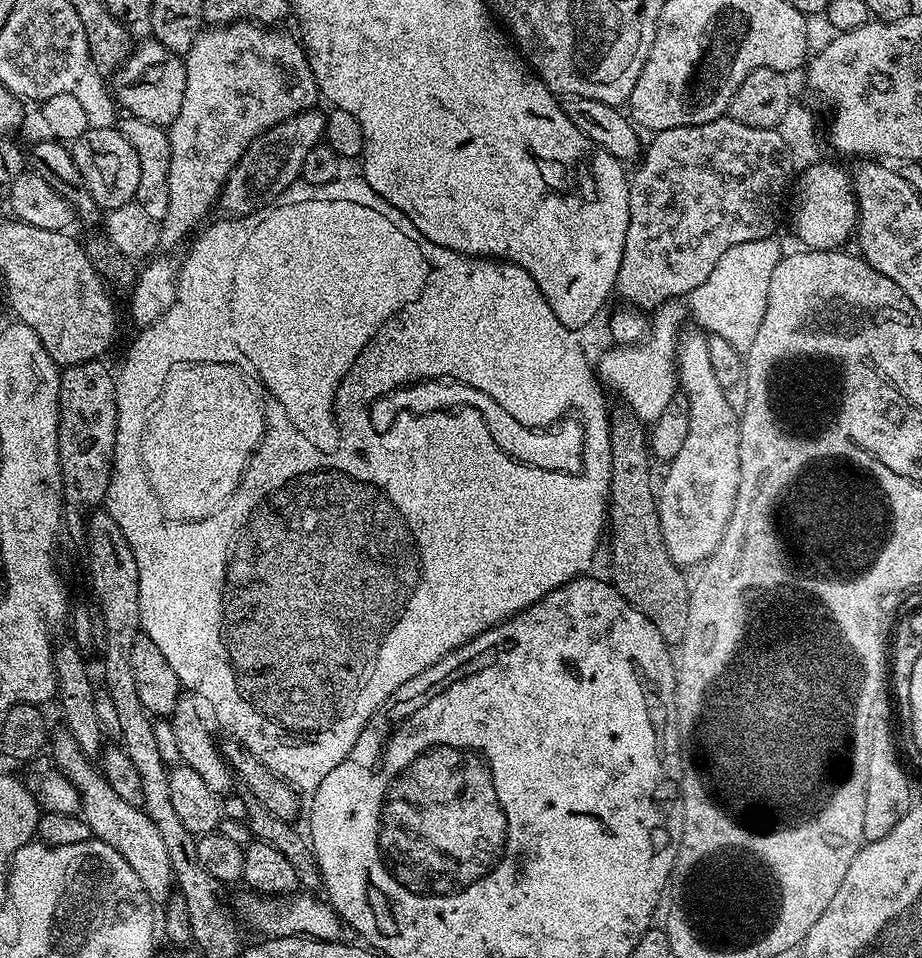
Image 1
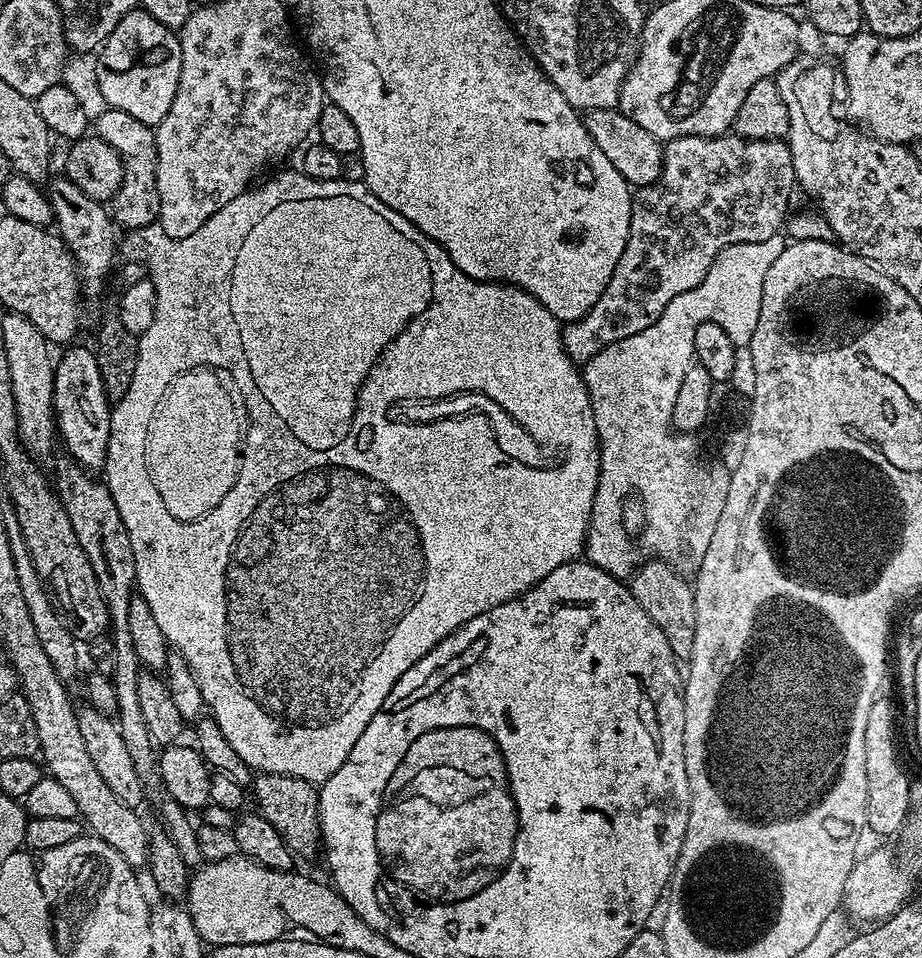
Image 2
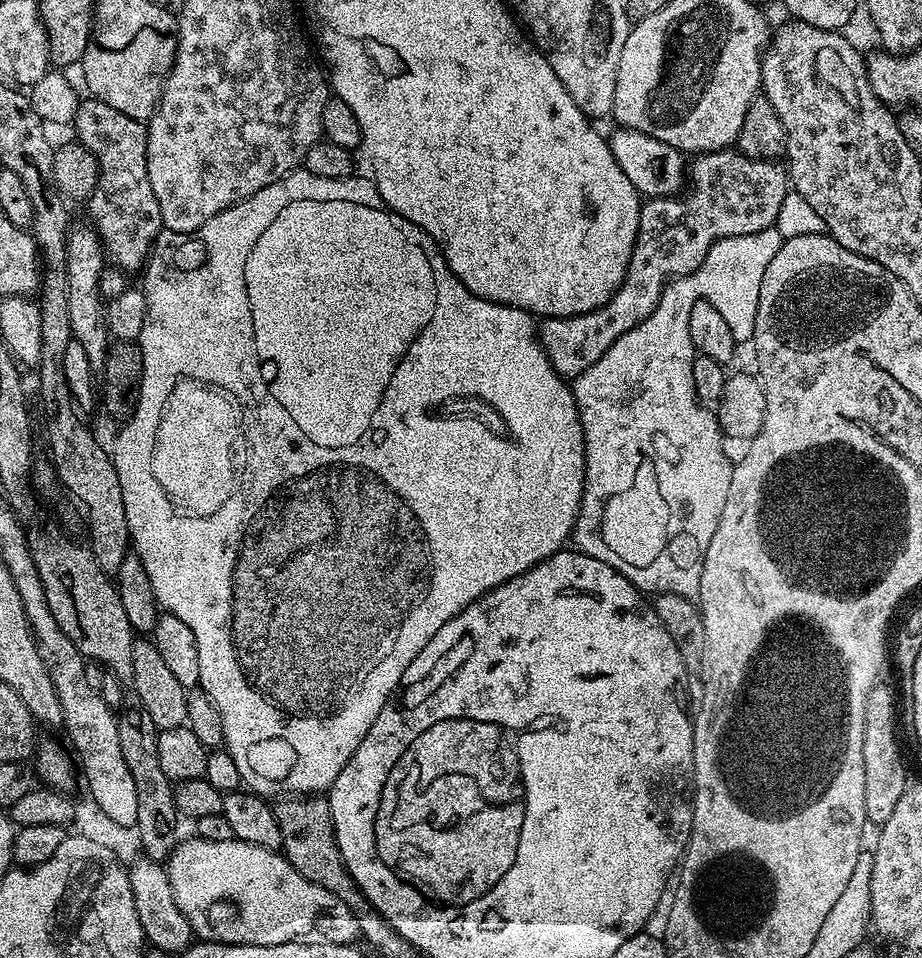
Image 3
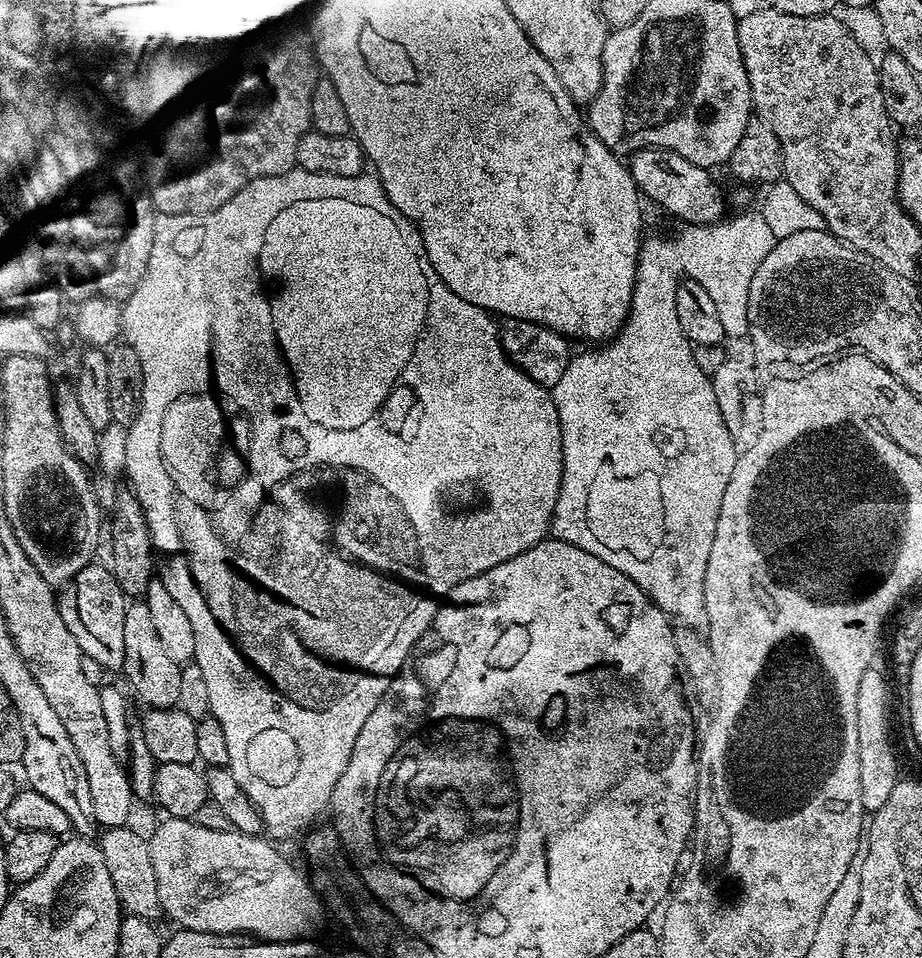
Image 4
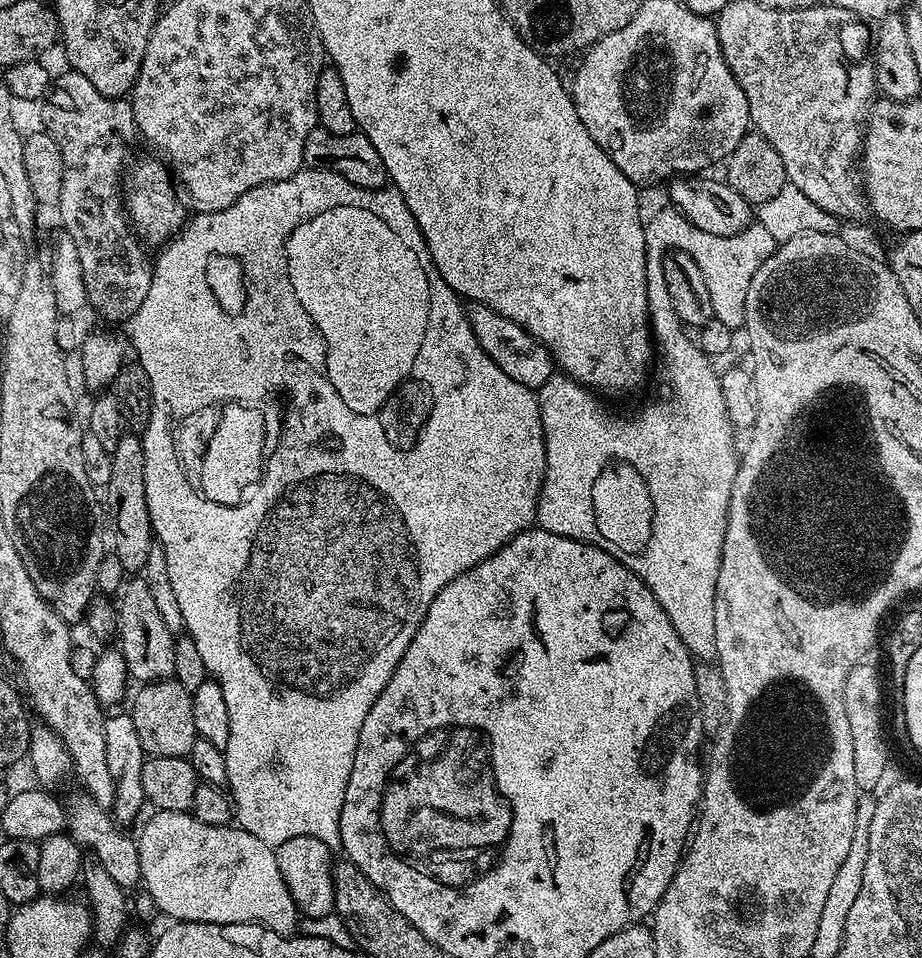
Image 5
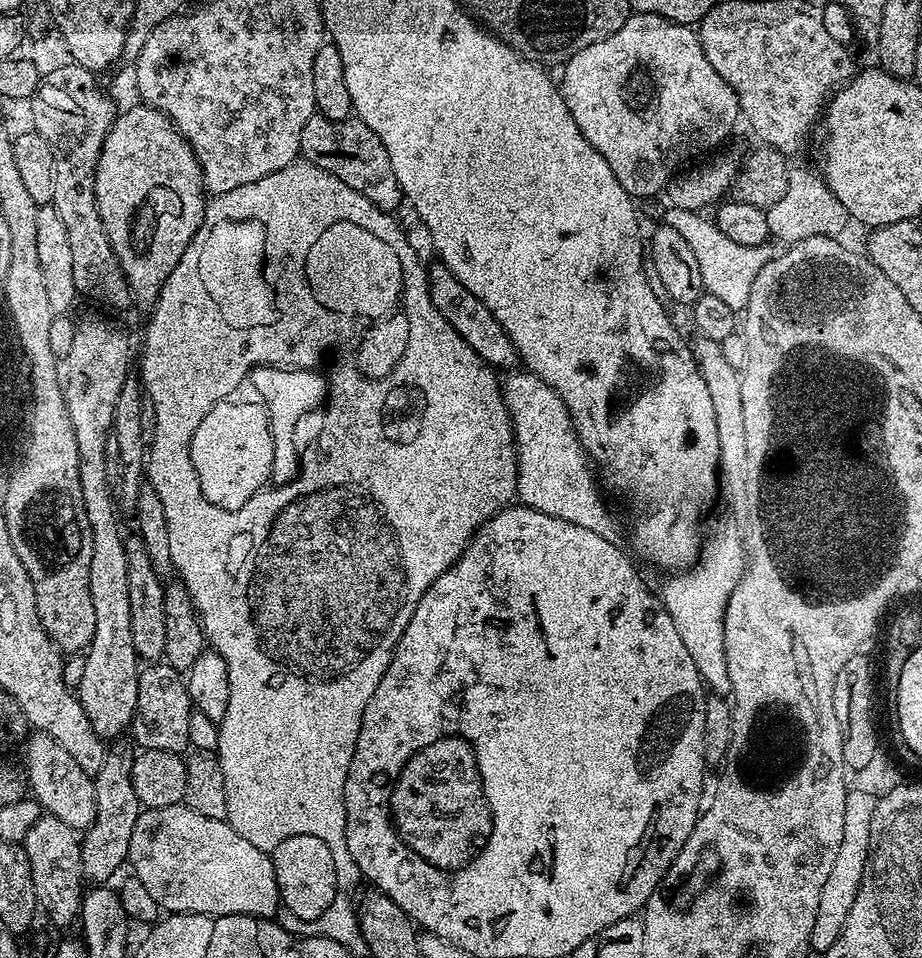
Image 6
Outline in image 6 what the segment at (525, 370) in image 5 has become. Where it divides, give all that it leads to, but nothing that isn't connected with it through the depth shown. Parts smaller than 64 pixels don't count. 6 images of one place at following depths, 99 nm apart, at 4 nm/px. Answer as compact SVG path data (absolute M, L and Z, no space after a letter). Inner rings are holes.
M439 262L433 264L434 266L428 268L428 289L430 298L434 306L438 306L442 318L446 318L446 322L450 322L452 329L466 341L470 350L474 350L474 354L492 365L493 369L515 369L521 363L520 355L514 342L510 342L510 334L502 330L498 318L494 318L494 314L490 314L490 310L486 310L486 306L482 306L482 302L478 302L478 298L474 298L474 294L470 294L470 290L466 290L462 282L458 282L458 278L454 278L454 274L446 265Z

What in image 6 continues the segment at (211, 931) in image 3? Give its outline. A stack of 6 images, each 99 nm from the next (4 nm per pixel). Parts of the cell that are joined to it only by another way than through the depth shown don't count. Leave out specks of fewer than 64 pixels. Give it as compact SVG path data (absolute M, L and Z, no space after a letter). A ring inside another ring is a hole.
M183 802L141 811L130 836L127 863L132 864L134 876L150 890L158 908L168 914L193 912L213 918L272 918L282 908L271 855L246 842L246 838L235 832L227 820L206 818L206 814L198 814L198 810Z

